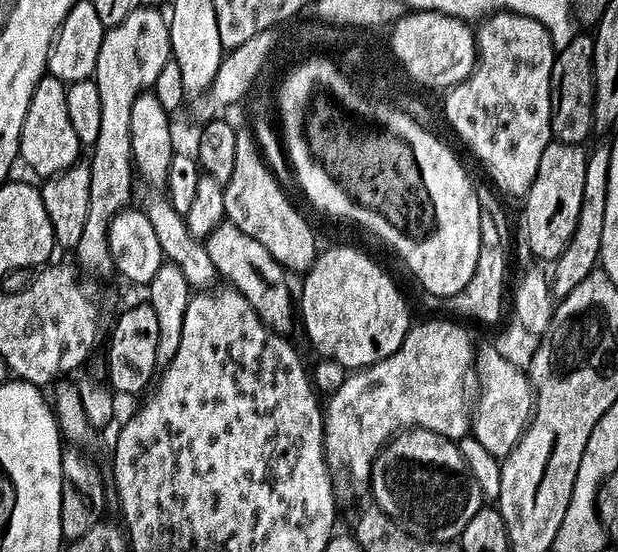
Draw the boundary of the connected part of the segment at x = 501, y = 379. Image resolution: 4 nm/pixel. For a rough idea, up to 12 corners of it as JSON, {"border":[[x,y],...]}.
{"border":[[492,344],[474,354],[470,434],[502,460],[534,405],[527,373]]}

